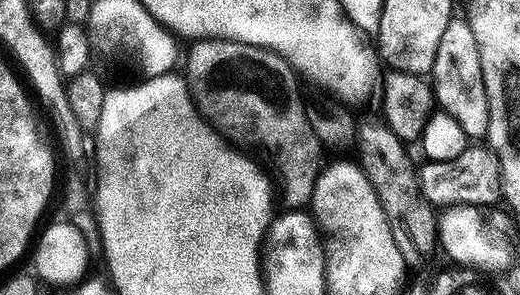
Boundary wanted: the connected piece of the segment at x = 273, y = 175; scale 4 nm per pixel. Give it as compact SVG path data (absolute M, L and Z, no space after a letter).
M199 39L191 42L189 47L190 56L184 59L184 78L199 115L233 146L254 157L262 155L261 166L268 172L277 194L278 191L282 194L283 208L305 208L314 188L316 138L306 124L305 110L294 111L298 107L298 99L286 88L286 78L292 75L291 68L274 51L231 39Z

